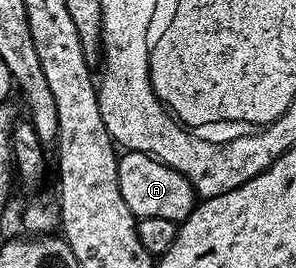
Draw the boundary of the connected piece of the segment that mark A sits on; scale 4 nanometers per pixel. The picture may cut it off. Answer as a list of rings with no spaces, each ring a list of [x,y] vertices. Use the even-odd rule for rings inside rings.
[[[129,150],[119,155],[118,188],[122,188],[122,200],[137,220],[146,216],[163,216],[165,220],[179,224],[188,219],[198,204],[197,192],[188,178],[140,150]]]

